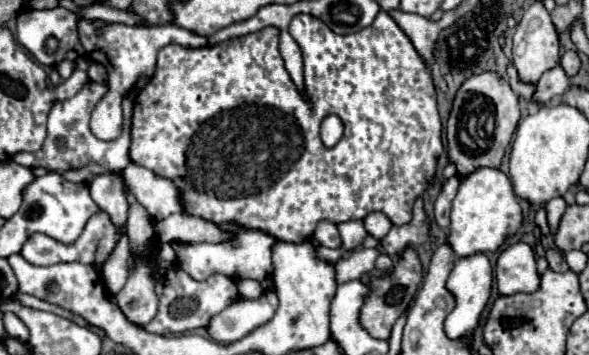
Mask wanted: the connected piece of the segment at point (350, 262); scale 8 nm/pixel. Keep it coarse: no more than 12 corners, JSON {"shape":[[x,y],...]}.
{"shape":[[378,249],[350,251],[334,265],[338,283],[374,271]]}

